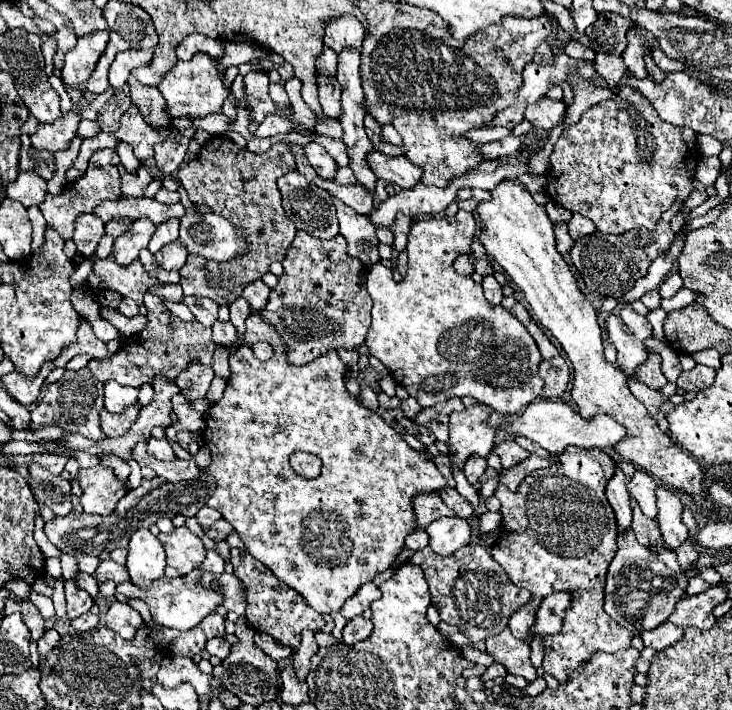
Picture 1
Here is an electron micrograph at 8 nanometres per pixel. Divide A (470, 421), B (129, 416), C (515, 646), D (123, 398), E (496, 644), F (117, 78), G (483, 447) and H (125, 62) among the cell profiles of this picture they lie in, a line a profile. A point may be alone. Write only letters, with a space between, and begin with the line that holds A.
A G
B
C E
D
F H

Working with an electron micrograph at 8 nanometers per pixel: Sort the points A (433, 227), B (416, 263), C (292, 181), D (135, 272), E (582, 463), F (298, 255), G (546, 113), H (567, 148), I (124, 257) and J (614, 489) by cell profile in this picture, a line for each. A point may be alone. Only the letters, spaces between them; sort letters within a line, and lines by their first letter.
A B
C
D
E
F
G
H
I
J

